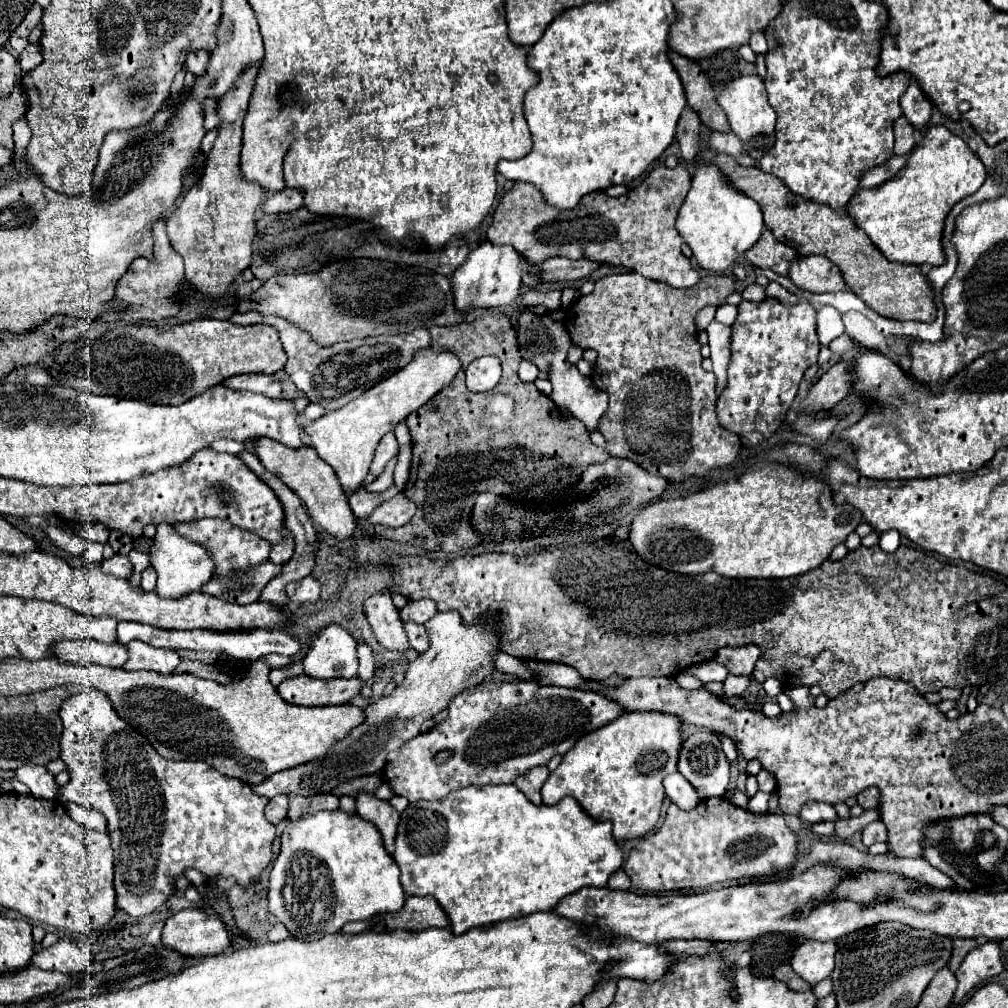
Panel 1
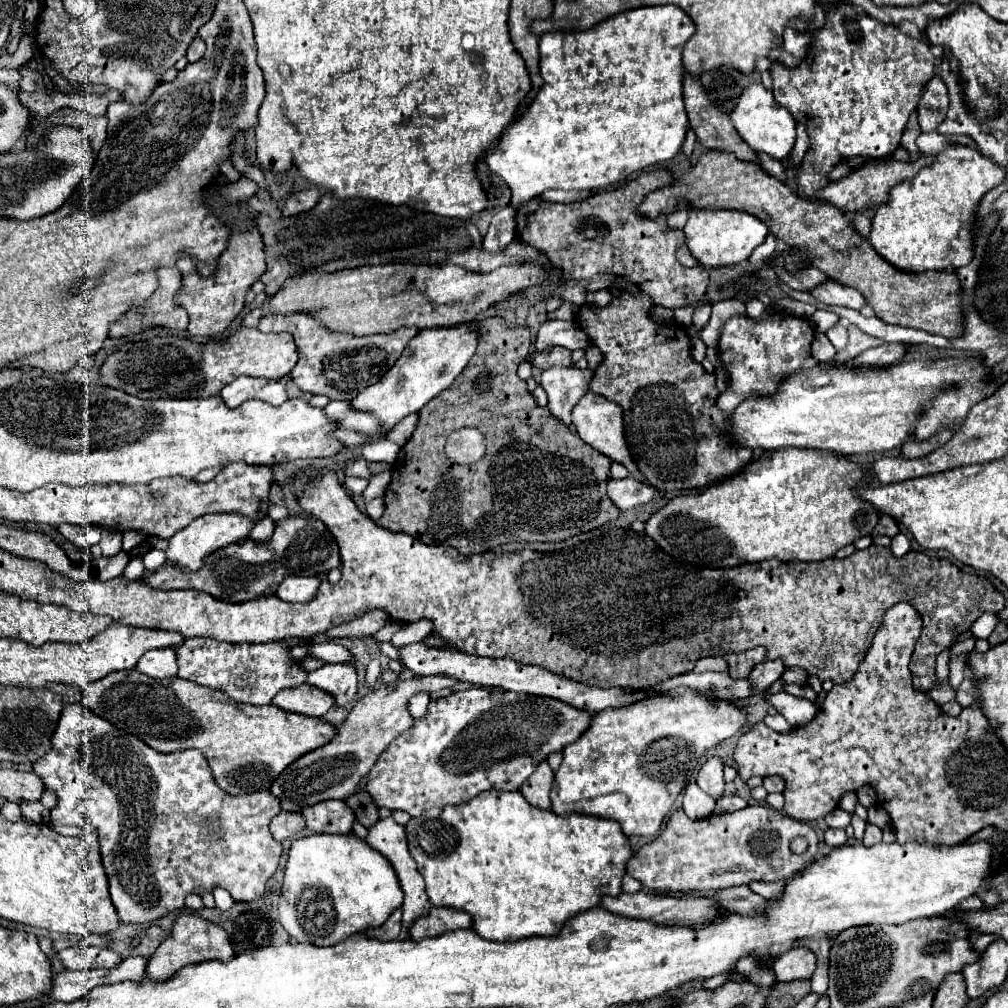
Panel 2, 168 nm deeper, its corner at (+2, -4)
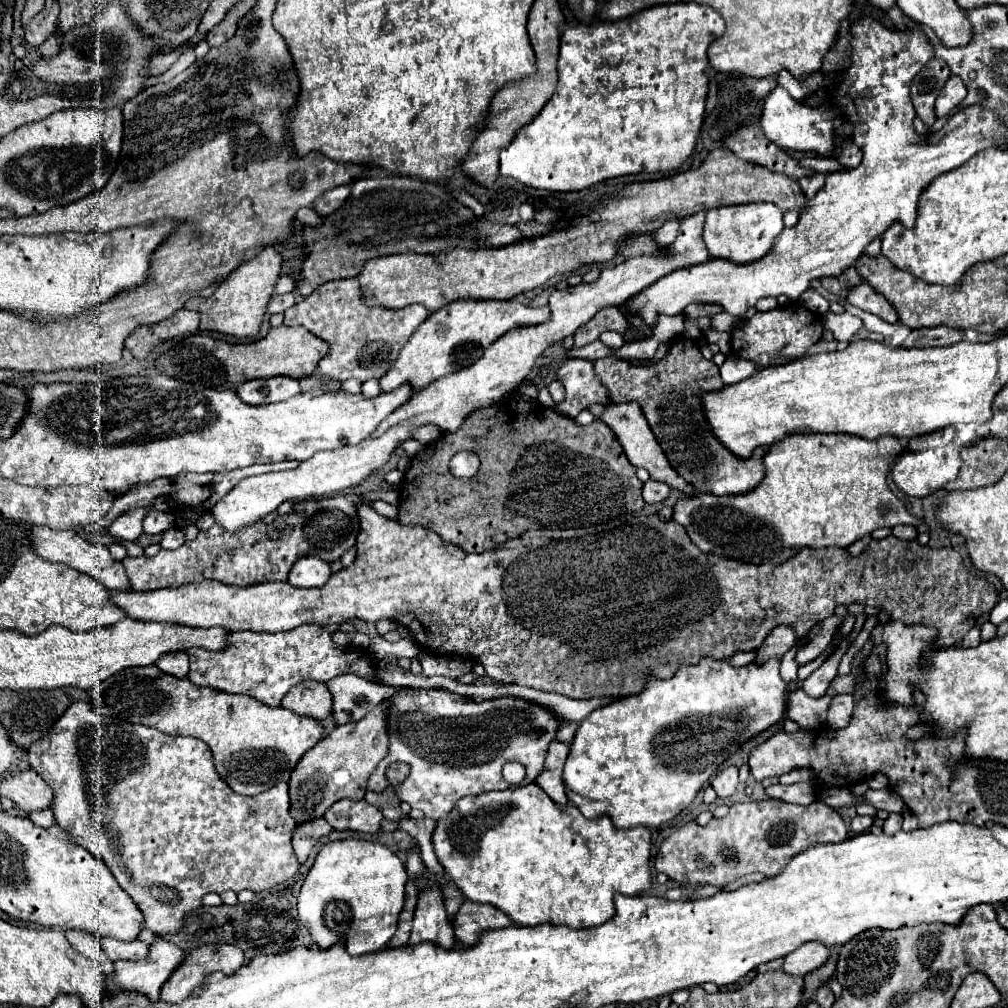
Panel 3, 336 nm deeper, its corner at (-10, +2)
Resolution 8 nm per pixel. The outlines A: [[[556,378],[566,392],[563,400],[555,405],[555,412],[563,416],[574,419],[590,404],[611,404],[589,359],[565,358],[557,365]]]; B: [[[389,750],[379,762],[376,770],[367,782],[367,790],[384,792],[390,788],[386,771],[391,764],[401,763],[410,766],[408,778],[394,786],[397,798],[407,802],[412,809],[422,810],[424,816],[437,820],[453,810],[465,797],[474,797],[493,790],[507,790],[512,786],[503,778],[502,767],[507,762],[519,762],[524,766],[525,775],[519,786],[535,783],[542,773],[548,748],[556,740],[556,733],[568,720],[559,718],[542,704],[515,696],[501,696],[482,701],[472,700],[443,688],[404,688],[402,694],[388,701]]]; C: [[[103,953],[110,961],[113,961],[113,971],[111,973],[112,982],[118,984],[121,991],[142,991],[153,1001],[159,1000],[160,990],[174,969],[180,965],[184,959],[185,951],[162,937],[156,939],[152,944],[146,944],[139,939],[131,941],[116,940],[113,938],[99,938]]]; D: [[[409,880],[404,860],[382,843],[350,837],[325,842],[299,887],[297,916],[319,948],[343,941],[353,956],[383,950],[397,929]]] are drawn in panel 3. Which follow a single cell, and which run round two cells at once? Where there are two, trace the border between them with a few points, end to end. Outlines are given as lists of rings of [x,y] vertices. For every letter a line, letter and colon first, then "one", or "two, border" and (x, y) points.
A: one
B: one
C: two, border (149, 944), (144, 957), (134, 960), (116, 959), (113, 961)
D: one

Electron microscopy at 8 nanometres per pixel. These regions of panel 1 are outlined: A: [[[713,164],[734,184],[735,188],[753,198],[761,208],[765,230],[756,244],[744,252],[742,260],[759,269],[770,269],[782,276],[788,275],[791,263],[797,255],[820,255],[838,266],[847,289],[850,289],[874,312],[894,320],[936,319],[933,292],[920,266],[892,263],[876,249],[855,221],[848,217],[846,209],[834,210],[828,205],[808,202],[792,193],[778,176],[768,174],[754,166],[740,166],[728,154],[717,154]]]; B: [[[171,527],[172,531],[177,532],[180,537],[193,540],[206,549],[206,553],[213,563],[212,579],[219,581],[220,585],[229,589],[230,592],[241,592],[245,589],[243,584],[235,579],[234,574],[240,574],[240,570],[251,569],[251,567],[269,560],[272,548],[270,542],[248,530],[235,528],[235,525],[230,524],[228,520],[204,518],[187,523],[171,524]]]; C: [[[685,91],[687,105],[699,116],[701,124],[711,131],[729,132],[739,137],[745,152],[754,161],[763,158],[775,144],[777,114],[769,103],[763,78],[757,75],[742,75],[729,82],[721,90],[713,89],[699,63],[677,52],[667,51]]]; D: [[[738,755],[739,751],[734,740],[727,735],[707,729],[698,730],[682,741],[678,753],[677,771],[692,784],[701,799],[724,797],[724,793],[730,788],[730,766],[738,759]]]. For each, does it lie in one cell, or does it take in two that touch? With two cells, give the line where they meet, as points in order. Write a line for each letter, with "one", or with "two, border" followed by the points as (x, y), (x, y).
A: two, border (765, 229), (767, 228), (781, 241), (792, 245), (798, 253)
B: one
C: two, border (716, 91), (714, 95), (715, 102), (725, 113), (730, 130)
D: two, border (719, 734), (721, 750), (724, 753), (725, 759), (730, 764)

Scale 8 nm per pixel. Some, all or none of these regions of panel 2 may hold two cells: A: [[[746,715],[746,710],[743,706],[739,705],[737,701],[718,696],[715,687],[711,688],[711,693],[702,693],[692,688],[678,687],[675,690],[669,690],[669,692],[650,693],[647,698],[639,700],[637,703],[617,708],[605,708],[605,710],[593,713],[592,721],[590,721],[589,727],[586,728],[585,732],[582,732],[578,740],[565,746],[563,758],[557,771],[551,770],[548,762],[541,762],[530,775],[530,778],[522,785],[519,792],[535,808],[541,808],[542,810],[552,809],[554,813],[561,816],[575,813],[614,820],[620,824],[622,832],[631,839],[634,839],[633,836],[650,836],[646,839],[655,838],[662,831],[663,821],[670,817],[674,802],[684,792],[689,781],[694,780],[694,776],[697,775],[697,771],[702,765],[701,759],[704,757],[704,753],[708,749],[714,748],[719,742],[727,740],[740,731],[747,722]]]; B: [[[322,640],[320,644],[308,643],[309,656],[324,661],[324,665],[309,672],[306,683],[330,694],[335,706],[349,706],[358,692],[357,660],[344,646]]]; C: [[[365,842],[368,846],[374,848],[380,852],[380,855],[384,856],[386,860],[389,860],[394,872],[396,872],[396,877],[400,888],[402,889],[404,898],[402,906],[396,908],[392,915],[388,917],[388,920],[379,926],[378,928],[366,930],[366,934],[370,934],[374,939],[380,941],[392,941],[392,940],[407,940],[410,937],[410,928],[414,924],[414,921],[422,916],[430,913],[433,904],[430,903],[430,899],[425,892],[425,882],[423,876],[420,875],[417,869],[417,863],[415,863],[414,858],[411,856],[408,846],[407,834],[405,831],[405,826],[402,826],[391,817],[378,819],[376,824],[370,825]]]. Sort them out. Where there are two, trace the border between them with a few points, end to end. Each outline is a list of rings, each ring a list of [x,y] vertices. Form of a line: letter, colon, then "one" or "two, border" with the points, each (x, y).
A: two, border (555, 771), (549, 791), (551, 808)
B: two, border (324, 663), (346, 662), (354, 664)
C: two, border (401, 907), (402, 917), (398, 934), (399, 938)

